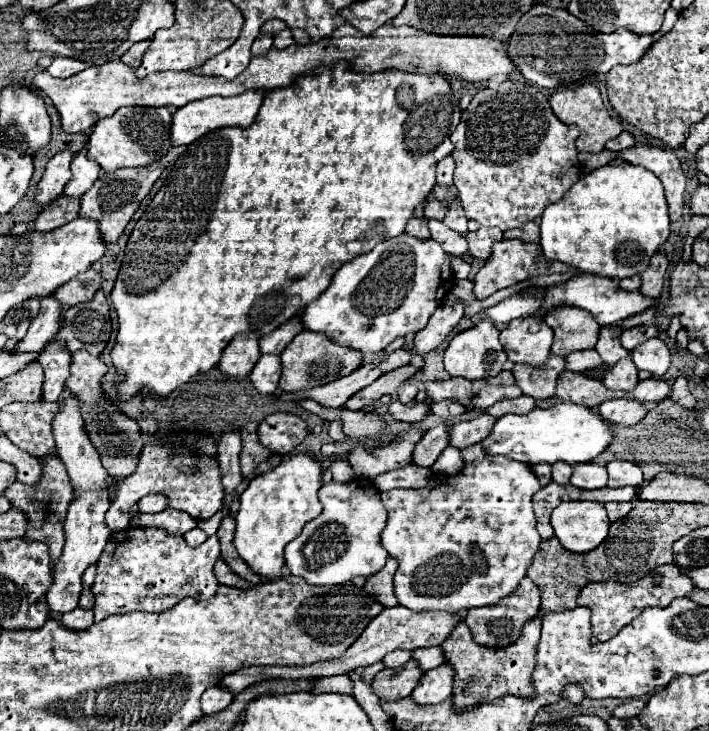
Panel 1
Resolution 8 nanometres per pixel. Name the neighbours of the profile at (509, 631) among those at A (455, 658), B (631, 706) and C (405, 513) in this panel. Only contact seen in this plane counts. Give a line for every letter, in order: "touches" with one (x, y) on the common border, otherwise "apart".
A: touches (496, 647)
B: apart
C: touches (498, 600)

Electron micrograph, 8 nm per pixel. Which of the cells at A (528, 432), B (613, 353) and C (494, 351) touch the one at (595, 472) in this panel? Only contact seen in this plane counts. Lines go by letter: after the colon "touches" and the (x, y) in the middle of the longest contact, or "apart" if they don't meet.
A: touches (583, 462)
B: apart
C: apart

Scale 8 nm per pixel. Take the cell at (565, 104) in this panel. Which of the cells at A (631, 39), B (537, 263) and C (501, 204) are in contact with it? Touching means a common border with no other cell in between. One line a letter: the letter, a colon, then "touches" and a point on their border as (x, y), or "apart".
A: touches (571, 85)
B: apart
C: touches (565, 123)

